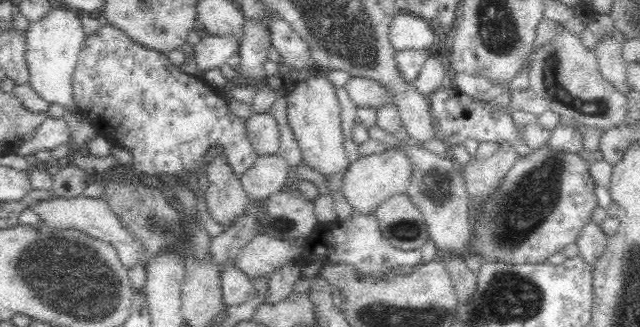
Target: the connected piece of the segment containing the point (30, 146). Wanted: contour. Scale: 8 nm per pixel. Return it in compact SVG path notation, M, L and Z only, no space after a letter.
M46 114L42 123L32 133L32 137L21 143L17 154L25 156L36 154L38 151L45 149L54 149L54 147L69 139L70 134L69 125L63 117L54 118Z

